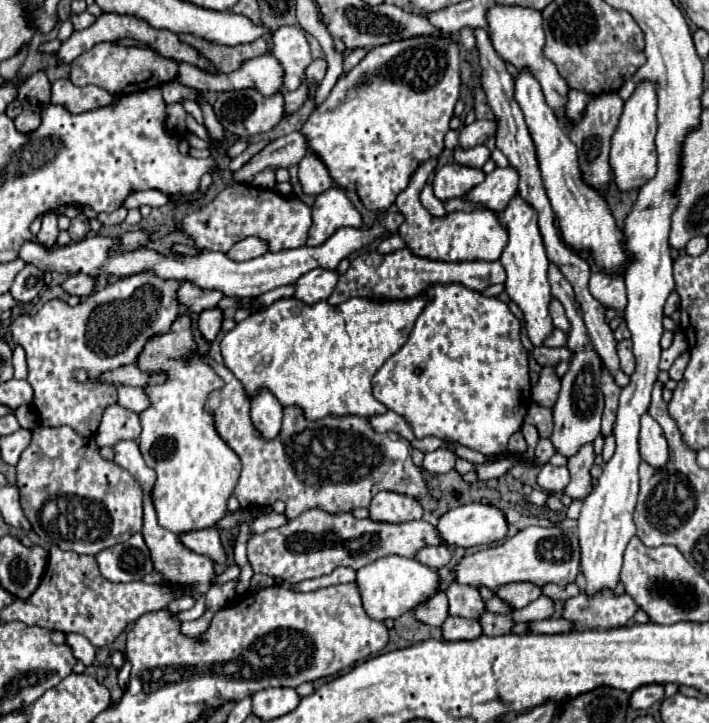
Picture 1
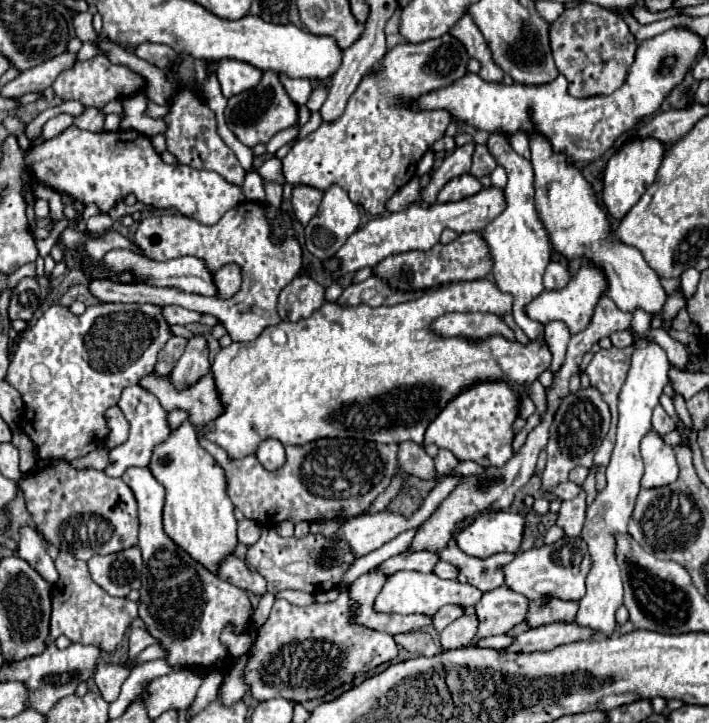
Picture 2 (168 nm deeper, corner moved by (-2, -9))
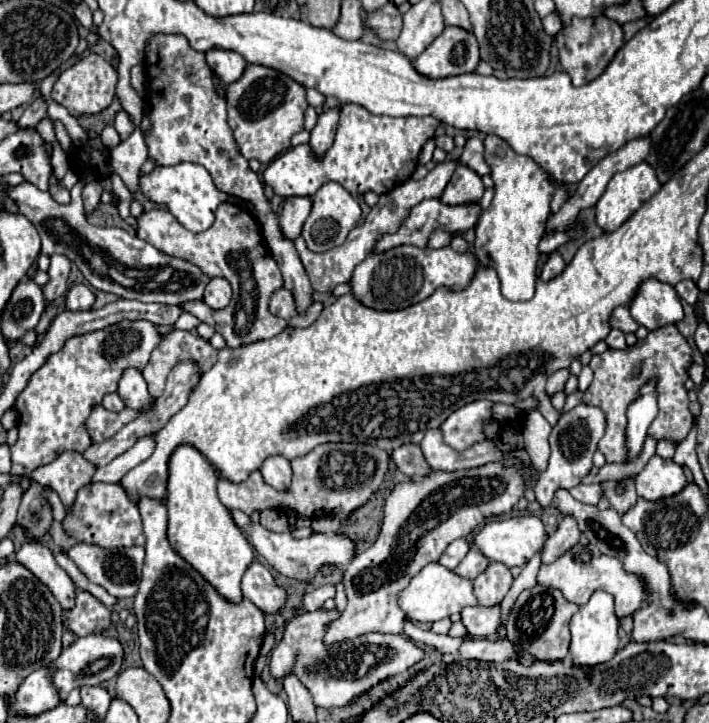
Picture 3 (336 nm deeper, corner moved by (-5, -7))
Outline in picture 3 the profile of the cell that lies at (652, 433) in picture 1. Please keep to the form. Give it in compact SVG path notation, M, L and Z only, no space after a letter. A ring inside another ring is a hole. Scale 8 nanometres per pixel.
M651 456L647 466L635 476L635 488L637 494L645 500L659 500L665 496L673 496L675 492L681 492L681 488L687 484L687 476L679 464L675 464L671 458L665 460L661 456Z

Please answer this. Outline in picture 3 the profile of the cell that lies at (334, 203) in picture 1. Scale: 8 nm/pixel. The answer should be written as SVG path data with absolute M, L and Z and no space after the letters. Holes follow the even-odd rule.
M327 182L323 184L317 194L313 196L313 210L303 226L303 238L307 242L307 248L311 252L327 252L335 246L341 246L347 238L347 234L357 226L361 220L361 208L357 200L337 182Z

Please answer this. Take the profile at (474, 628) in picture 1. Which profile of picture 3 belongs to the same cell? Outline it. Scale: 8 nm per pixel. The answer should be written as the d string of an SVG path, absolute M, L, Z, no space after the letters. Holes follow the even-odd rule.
M501 602L495 606L467 606L461 612L461 620L473 638L495 638L501 622Z

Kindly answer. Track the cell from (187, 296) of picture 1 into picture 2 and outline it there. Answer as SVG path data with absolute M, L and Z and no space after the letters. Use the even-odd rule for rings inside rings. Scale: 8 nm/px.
M164 306L162 314L164 314L166 322L170 322L170 326L174 326L174 324L182 324L184 326L184 324L200 320L198 312L192 312L192 310L180 308L180 306Z

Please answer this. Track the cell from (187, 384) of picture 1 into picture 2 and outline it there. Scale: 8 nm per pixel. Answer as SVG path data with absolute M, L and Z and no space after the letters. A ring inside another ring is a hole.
M184 410L168 414L170 436L154 448L150 472L166 488L164 530L186 554L210 572L218 574L222 558L230 556L238 544L234 506L226 494L224 470L198 444L196 430Z

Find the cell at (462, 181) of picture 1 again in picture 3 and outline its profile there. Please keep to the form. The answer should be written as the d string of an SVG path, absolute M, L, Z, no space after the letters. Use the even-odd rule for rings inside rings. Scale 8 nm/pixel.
M461 164L457 166L457 172L449 180L441 196L441 202L443 204L469 204L469 202L481 200L483 192L485 192L485 186L481 182L481 176Z

